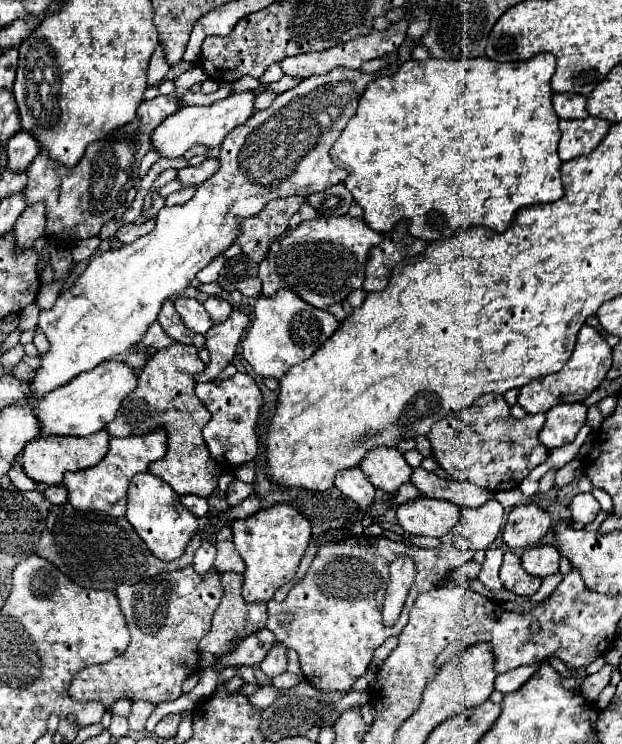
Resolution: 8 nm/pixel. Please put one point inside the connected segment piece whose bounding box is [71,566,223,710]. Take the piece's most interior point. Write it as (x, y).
(167, 614)

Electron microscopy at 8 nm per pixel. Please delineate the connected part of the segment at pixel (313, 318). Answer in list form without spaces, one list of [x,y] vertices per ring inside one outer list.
[[[279,290],[271,298],[259,296],[255,300],[253,312],[255,320],[243,340],[243,358],[253,366],[255,374],[261,378],[281,380],[291,366],[315,354],[339,326],[333,314],[309,306],[301,298],[297,298],[291,290]]]

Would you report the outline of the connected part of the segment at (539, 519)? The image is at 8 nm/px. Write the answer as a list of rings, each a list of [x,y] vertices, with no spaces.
[[[535,502],[515,506],[503,528],[503,540],[511,548],[527,548],[549,532],[551,522],[551,514]]]

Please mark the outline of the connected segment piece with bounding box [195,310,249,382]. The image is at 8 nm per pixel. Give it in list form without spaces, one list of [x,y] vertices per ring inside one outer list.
[[[233,310],[229,318],[217,326],[211,326],[209,332],[205,334],[207,338],[207,350],[209,350],[209,364],[201,374],[195,374],[195,382],[209,382],[217,378],[217,374],[233,360],[237,344],[249,324],[249,318]]]

